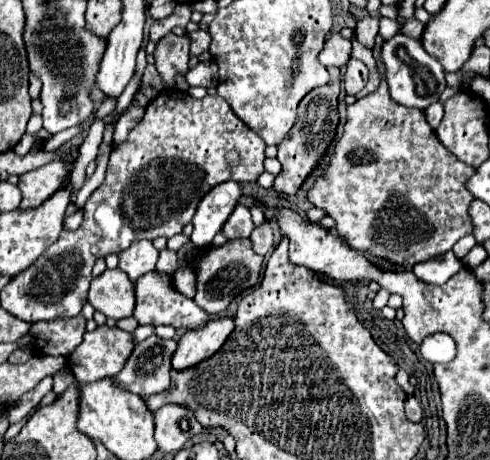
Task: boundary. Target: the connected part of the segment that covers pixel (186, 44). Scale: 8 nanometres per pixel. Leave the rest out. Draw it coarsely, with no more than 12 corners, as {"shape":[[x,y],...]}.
{"shape":[[166,34],[154,50],[156,70],[174,84],[188,70],[188,36]]}

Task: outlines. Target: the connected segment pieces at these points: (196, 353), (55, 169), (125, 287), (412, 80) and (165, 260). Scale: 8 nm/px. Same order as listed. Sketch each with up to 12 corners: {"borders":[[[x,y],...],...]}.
{"borders":[[[234,318],[208,320],[178,340],[176,370],[206,360],[234,330]],[[62,160],[22,174],[20,210],[38,208],[62,188]],[[120,268],[92,278],[88,302],[108,318],[134,312],[134,284]],[[398,32],[382,44],[390,96],[428,108],[446,88],[442,66]],[[160,250],[156,270],[176,272],[176,252]]]}

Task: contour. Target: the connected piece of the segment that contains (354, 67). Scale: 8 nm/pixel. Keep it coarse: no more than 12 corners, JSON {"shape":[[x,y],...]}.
{"shape":[[348,60],[346,94],[360,92],[368,82],[368,66]]}

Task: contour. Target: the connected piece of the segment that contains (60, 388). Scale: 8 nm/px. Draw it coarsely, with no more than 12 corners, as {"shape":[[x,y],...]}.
{"shape":[[62,369],[53,376],[52,390],[62,394],[74,375]]}

